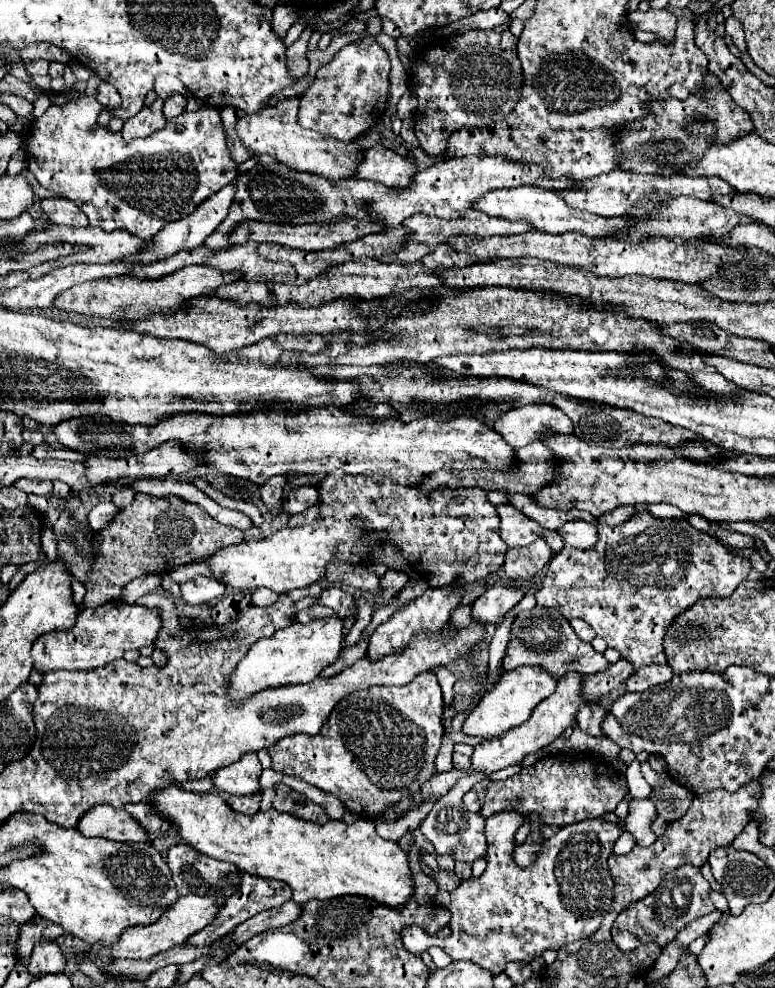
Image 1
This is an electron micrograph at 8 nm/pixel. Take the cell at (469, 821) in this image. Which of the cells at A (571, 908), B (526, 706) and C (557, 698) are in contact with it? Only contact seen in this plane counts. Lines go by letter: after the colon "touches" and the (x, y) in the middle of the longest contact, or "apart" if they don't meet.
A: touches (485, 837)
B: apart
C: touches (476, 773)

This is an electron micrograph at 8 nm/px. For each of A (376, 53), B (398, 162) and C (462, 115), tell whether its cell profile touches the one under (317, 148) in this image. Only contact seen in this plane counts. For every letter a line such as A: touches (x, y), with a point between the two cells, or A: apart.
A: touches (316, 131)
B: touches (358, 163)
C: apart

